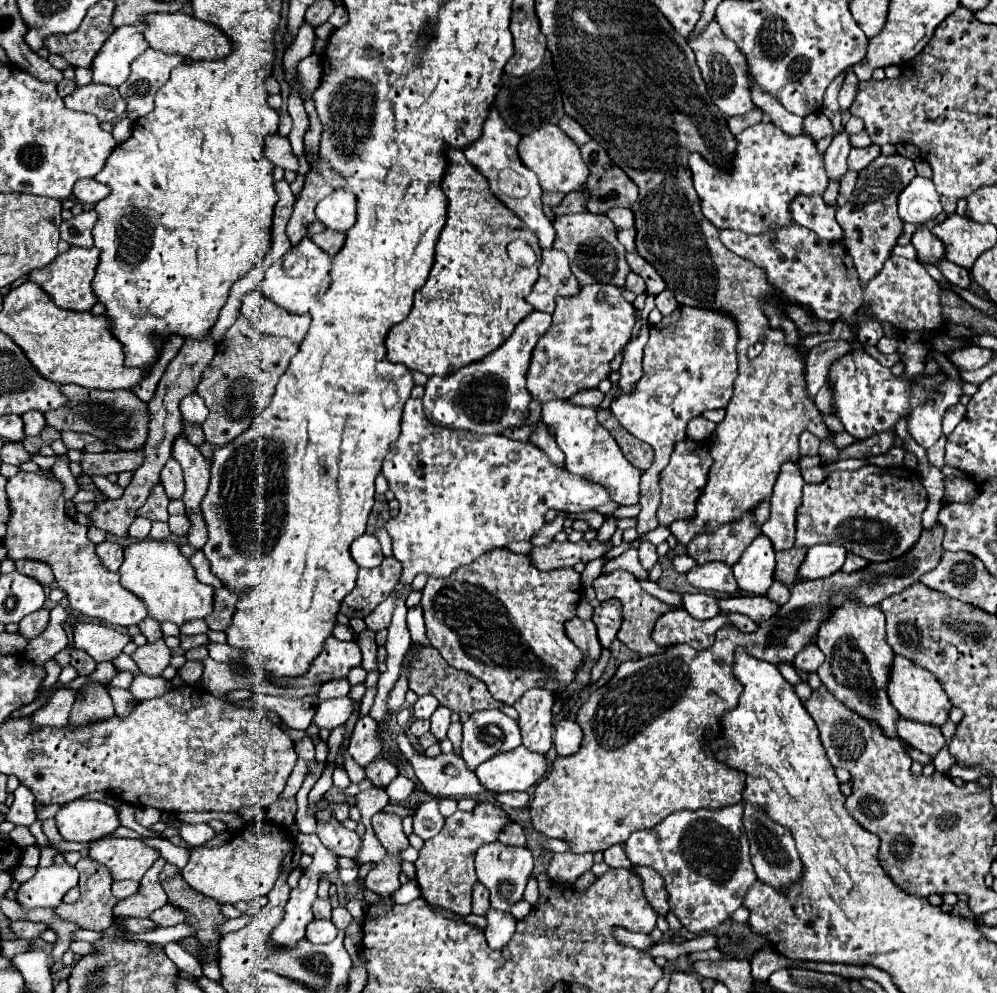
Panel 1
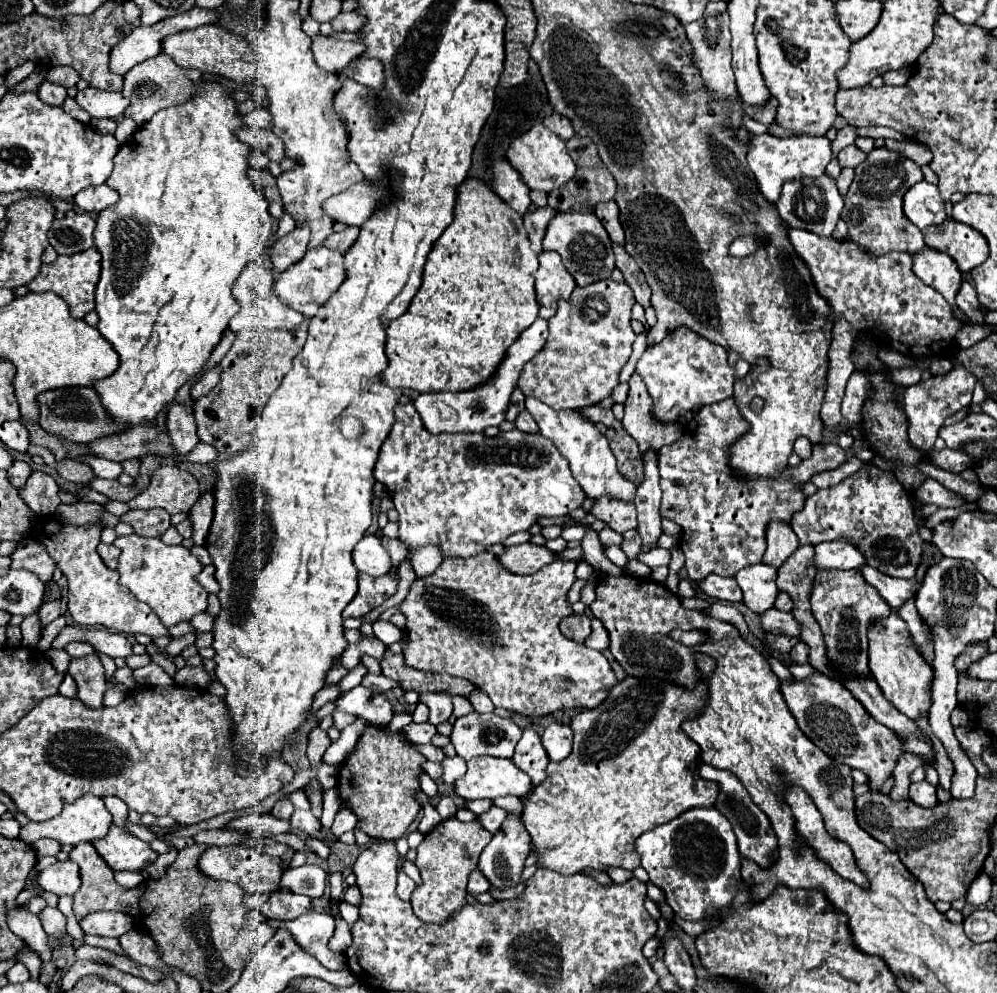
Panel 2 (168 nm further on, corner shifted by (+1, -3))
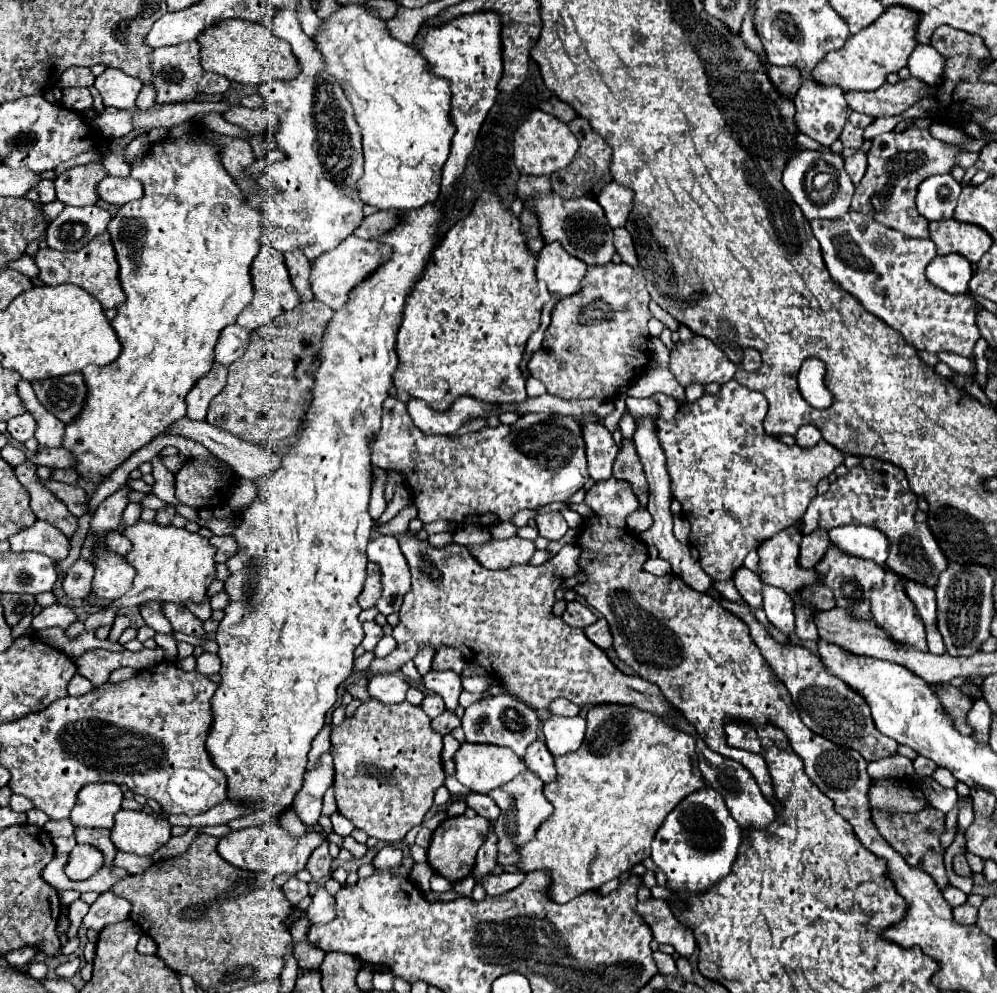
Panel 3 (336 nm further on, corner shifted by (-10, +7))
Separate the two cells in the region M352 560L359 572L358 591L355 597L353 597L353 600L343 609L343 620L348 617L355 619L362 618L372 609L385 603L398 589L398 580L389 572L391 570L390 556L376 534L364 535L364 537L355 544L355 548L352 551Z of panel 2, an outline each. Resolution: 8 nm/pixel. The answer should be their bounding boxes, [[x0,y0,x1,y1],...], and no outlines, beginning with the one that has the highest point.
[[352,534,391,577],[342,573,398,619]]

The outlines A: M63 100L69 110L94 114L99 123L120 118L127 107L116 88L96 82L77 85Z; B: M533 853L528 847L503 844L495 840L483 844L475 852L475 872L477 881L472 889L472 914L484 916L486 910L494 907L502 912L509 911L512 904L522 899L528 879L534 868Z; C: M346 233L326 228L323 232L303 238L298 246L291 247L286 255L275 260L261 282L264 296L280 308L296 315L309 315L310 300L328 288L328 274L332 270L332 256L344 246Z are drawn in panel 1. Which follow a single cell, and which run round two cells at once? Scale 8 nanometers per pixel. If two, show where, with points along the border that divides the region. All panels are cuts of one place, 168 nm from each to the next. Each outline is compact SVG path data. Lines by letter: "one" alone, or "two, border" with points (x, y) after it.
A: one
B: two, border (476, 881), (479, 881), (489, 893), (489, 903), (491, 906)
C: two, border (310, 237), (323, 251), (326, 251), (331, 256)

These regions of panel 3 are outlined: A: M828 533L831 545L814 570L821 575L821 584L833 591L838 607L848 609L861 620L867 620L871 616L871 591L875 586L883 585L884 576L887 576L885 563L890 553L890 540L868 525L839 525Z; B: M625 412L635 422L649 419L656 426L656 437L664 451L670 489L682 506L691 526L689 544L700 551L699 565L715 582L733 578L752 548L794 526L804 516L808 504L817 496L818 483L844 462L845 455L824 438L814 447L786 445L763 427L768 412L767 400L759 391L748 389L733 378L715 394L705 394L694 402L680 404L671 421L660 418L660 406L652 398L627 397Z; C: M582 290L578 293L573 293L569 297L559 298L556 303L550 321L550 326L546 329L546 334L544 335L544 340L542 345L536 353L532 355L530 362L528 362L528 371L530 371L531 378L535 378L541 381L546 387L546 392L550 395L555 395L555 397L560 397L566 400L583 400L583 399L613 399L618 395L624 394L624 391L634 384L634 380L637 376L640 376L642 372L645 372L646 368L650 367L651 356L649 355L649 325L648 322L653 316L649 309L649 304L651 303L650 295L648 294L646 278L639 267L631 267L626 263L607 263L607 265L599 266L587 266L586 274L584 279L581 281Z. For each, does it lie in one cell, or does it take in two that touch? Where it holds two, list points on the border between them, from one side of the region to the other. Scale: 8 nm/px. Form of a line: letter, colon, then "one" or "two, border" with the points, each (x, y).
A: two, border (831, 544), (849, 555), (871, 559), (884, 566)
B: one
C: one

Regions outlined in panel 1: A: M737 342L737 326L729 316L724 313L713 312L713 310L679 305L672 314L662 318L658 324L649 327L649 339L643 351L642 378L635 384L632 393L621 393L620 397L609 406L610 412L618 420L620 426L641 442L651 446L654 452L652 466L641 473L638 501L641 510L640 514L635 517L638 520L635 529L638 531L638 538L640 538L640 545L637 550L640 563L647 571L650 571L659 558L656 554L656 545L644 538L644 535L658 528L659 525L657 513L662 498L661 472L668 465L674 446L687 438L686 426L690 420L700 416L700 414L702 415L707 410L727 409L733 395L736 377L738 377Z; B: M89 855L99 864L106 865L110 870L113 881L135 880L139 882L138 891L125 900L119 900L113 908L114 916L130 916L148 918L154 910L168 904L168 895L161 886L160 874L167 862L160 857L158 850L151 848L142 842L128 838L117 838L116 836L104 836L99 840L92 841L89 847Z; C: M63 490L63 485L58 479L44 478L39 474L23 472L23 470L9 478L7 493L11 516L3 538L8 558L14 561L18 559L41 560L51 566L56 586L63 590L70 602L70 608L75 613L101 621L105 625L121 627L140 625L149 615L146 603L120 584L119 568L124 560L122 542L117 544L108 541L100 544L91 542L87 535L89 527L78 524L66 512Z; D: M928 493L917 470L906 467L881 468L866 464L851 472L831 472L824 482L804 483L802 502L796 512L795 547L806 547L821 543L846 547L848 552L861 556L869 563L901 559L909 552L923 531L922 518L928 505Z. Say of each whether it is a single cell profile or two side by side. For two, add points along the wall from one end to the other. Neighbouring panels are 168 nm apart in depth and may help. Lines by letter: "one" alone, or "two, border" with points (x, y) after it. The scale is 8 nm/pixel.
A: one
B: two, border (159, 857), (147, 869), (138, 881)
C: two, border (97, 544), (95, 546), (95, 553), (99, 560), (108, 569), (118, 573)
D: one

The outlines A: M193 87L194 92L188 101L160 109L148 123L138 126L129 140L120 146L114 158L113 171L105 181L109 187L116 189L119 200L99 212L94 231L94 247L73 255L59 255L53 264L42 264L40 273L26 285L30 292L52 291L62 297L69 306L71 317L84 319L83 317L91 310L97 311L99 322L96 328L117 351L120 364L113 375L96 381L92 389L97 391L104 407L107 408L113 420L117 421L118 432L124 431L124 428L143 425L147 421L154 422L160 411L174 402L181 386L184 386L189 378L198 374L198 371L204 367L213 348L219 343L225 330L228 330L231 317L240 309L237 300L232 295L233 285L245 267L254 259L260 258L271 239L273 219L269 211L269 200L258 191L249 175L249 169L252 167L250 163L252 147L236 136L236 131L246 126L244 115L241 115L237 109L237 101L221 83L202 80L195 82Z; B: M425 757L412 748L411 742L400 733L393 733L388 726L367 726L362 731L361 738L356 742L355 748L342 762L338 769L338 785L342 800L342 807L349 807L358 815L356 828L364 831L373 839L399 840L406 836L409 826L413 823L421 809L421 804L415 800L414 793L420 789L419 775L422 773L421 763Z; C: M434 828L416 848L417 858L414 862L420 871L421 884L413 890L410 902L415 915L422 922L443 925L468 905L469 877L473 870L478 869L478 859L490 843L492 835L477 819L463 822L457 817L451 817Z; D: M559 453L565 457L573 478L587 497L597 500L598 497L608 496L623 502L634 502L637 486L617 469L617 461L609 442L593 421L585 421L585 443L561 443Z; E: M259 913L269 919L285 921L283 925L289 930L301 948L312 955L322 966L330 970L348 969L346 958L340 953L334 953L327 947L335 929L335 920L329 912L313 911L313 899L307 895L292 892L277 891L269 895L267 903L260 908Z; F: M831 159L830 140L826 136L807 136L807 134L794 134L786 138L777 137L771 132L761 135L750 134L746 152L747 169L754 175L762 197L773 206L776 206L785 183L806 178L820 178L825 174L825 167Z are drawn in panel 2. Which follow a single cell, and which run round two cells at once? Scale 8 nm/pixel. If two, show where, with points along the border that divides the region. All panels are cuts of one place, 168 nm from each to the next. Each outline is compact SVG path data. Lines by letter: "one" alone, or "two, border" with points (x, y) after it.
A: two, border (94, 245), (101, 257), (99, 277), (94, 290), (95, 308)
B: one
C: one
D: one
E: two, border (312, 911), (310, 910), (305, 914), (285, 921)
F: one

